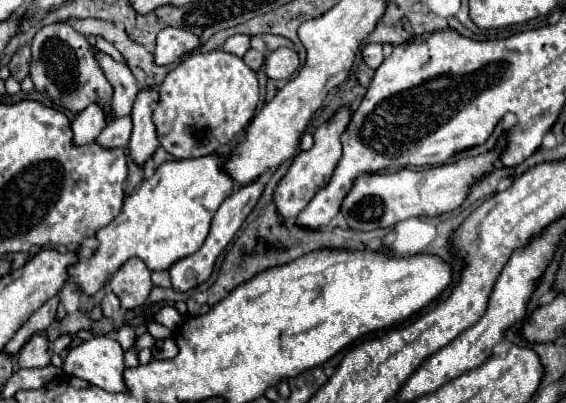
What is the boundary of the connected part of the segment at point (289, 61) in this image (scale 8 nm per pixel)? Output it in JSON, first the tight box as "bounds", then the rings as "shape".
{"bounds":[266,48,300,80],"shape":[[[278,48],[266,58],[266,74],[274,80],[290,78],[300,66],[298,54],[290,48]]]}

